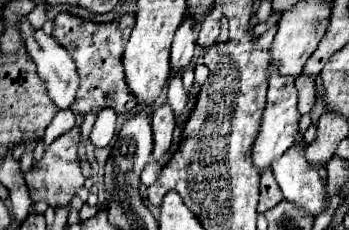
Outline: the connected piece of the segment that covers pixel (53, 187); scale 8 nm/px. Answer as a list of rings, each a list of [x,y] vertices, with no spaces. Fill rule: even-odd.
[[[74,126],[72,130],[58,136],[48,146],[42,160],[36,162],[32,166],[32,170],[26,174],[26,186],[30,188],[30,196],[32,196],[34,202],[46,200],[50,206],[56,206],[56,208],[64,206],[64,204],[68,204],[72,200],[76,188],[80,188],[84,184],[84,174],[80,170],[80,162],[78,162],[78,154],[76,154],[78,142],[80,142],[80,128]]]

